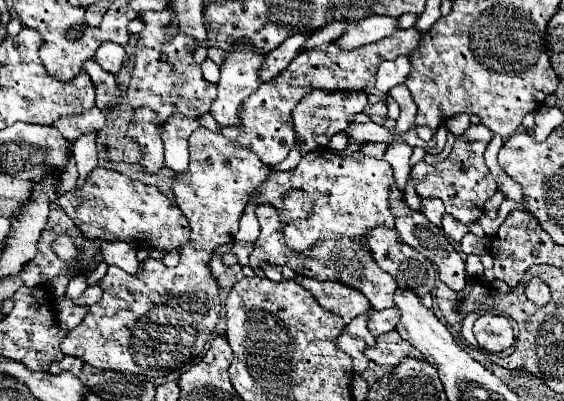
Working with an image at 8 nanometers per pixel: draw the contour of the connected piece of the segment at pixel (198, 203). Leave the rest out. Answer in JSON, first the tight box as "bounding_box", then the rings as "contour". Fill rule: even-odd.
{"bounding_box":[63,127,269,381],"contour":[[[199,127],[189,137],[189,153],[191,161],[187,173],[175,175],[175,183],[171,185],[173,199],[191,225],[191,241],[181,247],[179,265],[171,269],[165,267],[163,261],[145,259],[139,267],[139,275],[127,275],[123,269],[111,265],[105,277],[99,281],[103,297],[99,299],[99,303],[89,307],[83,323],[63,339],[63,355],[79,357],[95,369],[133,373],[155,381],[169,375],[171,371],[179,371],[185,365],[195,363],[195,359],[205,349],[205,343],[215,333],[221,315],[221,299],[217,279],[211,275],[207,263],[211,261],[213,251],[219,245],[229,243],[237,233],[239,217],[245,209],[245,203],[249,201],[251,191],[255,191],[255,187],[259,187],[259,183],[267,179],[269,167],[261,163],[249,147],[239,147],[239,143],[231,143],[221,133],[213,133],[205,127]]]}

